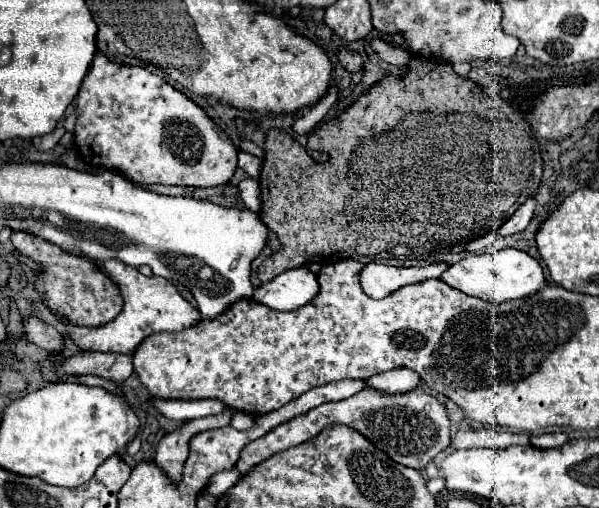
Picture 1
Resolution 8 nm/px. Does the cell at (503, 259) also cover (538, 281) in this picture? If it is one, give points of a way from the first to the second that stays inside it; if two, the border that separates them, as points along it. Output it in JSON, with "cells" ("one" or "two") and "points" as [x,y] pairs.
{"cells":"one","points":[[521,278]]}

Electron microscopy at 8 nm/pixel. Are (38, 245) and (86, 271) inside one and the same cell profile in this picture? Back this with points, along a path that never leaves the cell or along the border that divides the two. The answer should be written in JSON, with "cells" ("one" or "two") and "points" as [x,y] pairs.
{"cells":"one","points":[[63,260]]}

